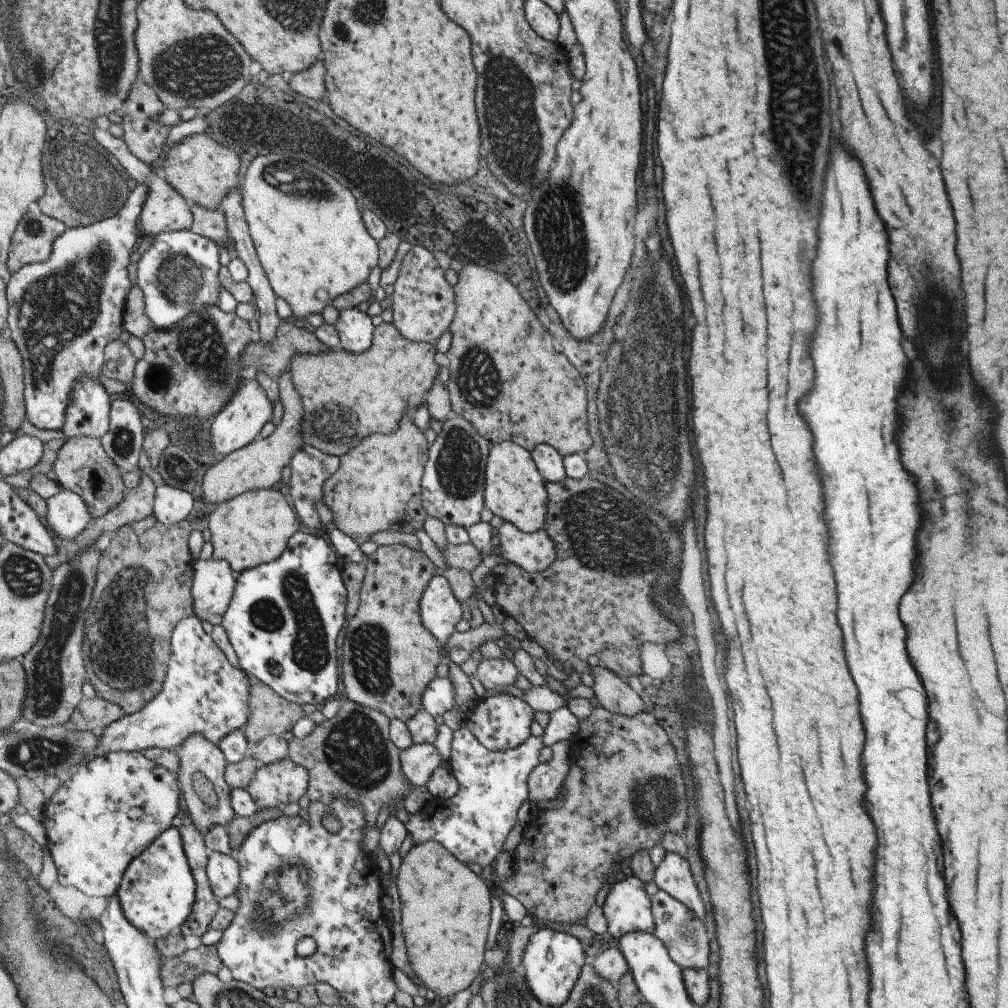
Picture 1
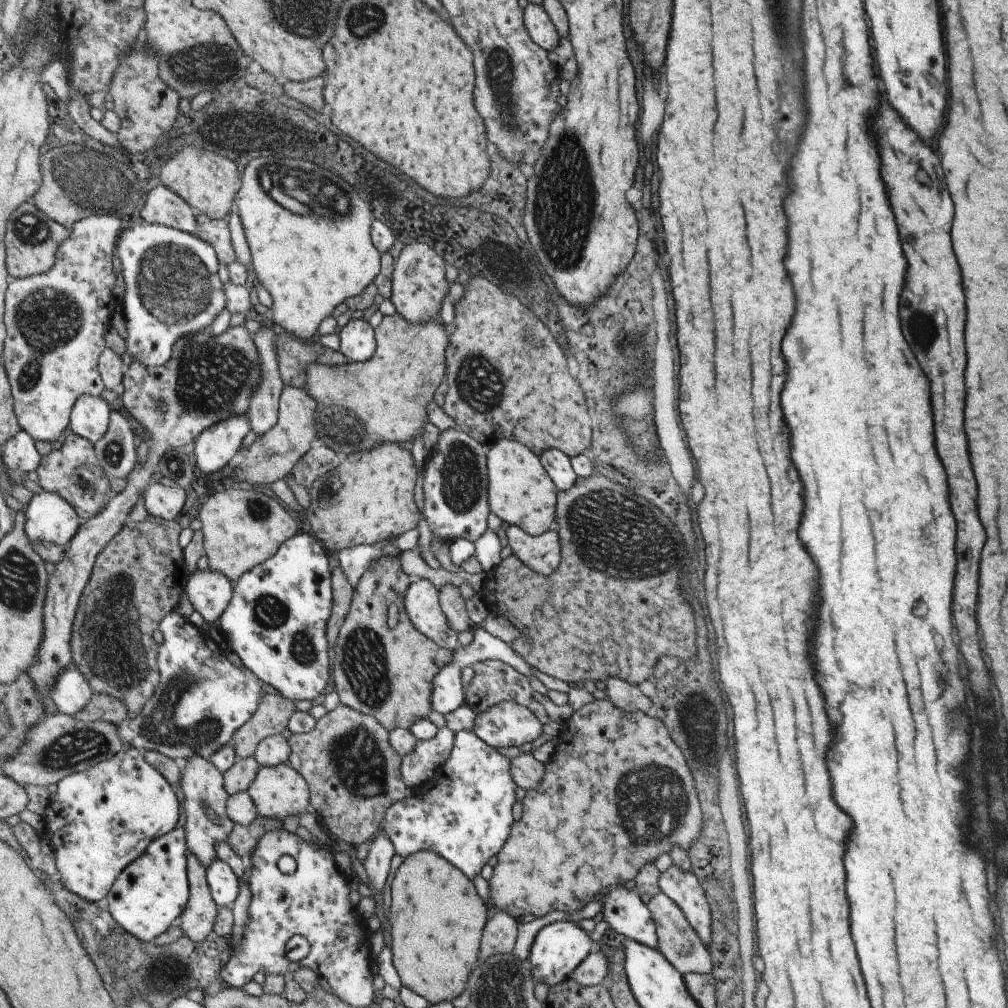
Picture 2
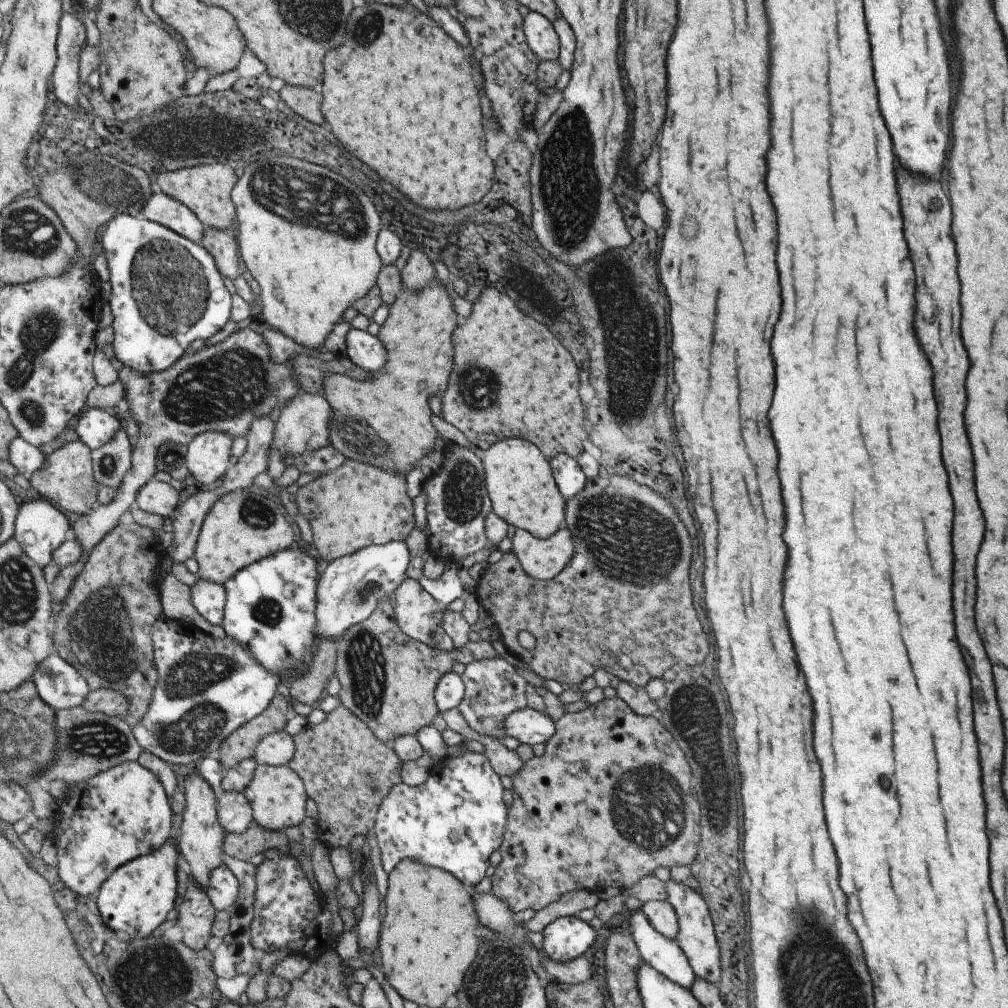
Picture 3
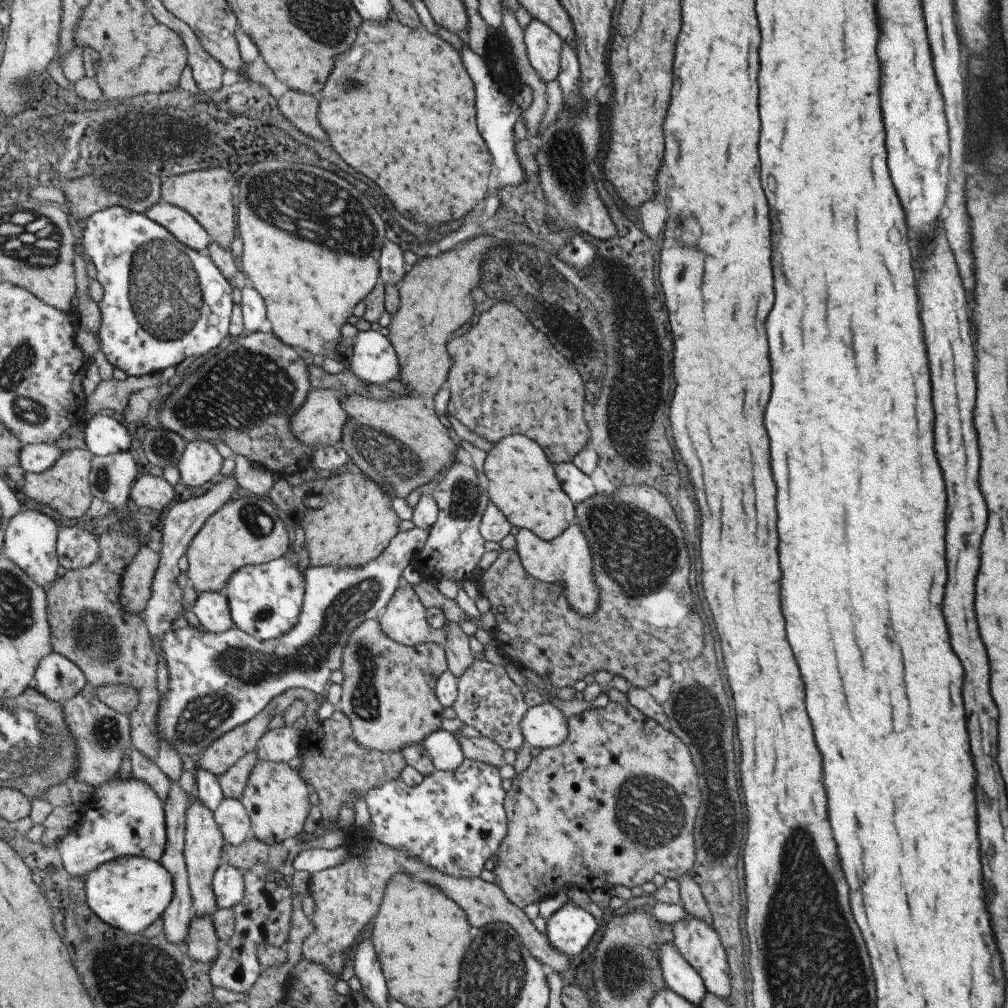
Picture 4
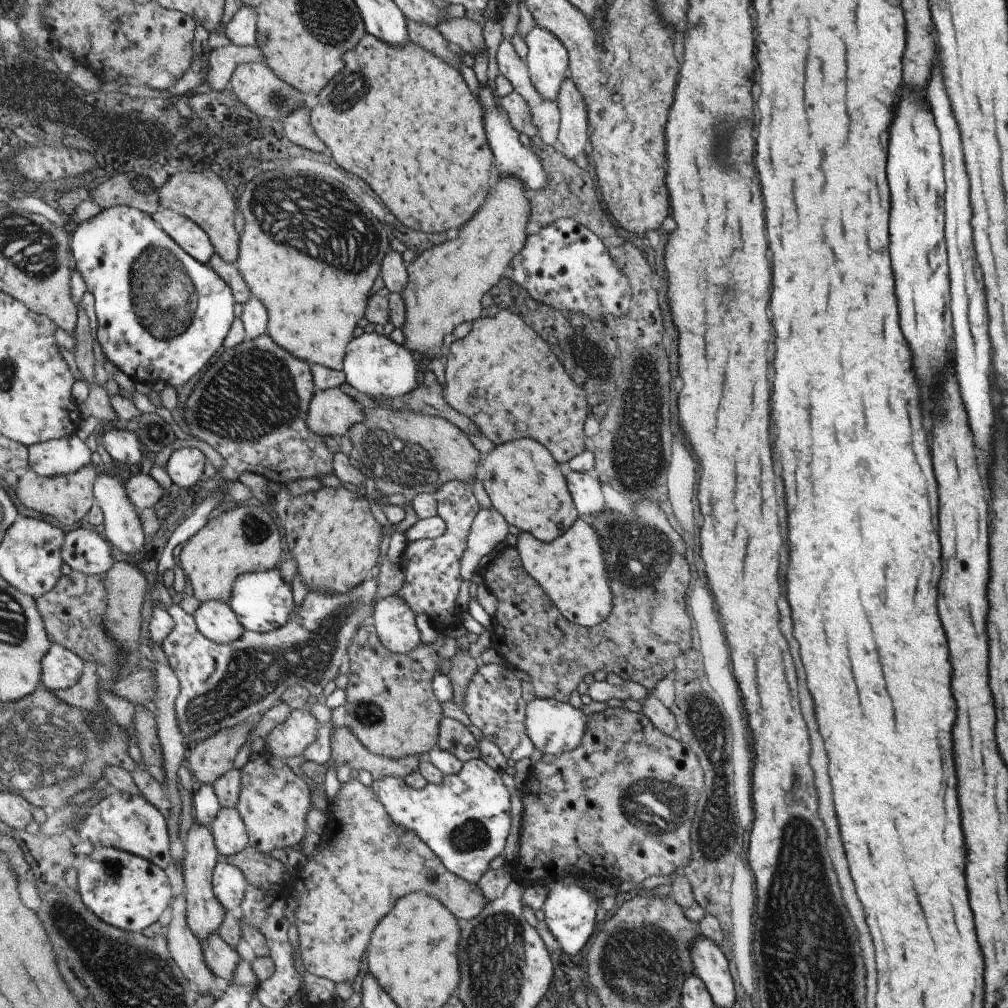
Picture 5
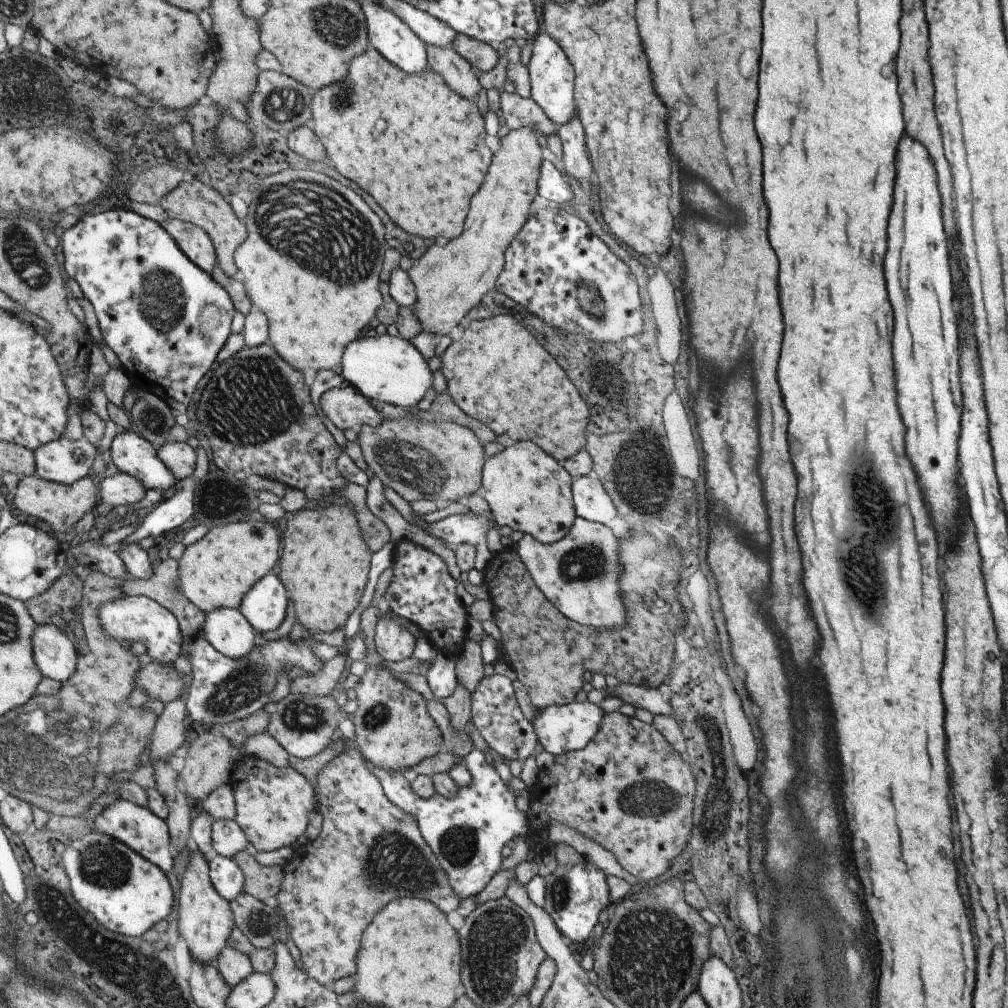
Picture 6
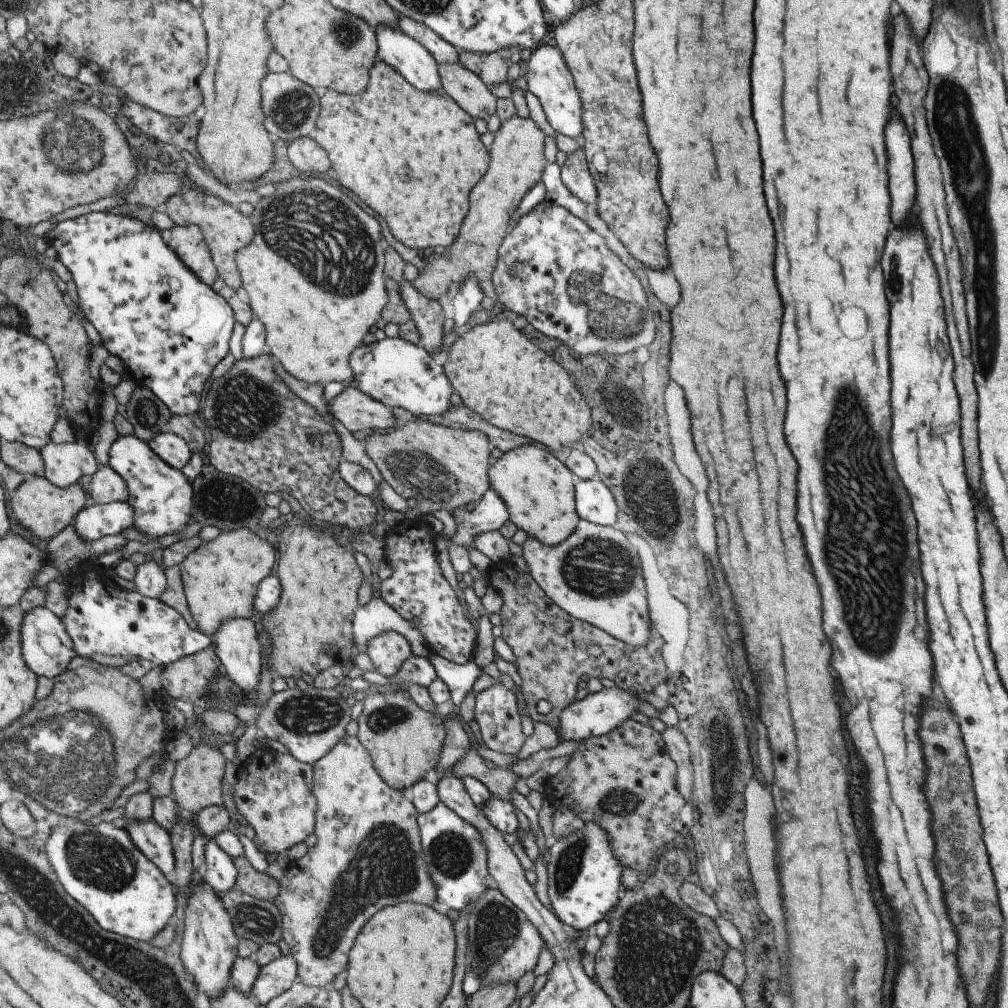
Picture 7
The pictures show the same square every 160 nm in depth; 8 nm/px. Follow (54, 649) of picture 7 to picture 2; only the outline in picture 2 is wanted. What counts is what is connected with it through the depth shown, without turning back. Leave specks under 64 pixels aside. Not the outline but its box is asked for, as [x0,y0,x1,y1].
[50,666,94,716]

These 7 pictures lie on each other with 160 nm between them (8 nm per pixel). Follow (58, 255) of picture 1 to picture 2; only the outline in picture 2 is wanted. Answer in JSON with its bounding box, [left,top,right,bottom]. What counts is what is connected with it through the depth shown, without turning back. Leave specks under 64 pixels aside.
[3,214,123,445]

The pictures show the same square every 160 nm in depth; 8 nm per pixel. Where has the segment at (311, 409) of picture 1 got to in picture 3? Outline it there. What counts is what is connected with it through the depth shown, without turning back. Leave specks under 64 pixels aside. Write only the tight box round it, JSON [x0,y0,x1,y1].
[323,282,463,475]

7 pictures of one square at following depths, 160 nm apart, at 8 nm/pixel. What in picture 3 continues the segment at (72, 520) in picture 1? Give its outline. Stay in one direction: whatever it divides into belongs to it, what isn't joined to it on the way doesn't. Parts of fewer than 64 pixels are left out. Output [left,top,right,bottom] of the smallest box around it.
[14,498,73,568]

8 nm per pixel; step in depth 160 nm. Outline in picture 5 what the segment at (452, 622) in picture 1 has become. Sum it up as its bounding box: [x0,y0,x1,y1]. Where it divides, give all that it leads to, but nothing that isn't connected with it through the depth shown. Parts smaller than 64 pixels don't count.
[373,594,423,654]

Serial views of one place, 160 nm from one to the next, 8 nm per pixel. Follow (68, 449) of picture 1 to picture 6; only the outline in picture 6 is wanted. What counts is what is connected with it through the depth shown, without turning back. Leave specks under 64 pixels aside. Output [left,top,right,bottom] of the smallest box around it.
[14,474,100,532]

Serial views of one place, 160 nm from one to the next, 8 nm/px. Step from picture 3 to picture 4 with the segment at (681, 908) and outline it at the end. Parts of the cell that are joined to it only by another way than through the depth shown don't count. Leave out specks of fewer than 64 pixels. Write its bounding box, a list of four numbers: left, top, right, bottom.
[670,915,730,1000]

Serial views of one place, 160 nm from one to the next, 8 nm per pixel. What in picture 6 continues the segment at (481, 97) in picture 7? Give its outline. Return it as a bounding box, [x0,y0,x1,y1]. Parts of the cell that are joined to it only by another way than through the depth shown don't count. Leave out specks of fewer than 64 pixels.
[427,46,481,99]

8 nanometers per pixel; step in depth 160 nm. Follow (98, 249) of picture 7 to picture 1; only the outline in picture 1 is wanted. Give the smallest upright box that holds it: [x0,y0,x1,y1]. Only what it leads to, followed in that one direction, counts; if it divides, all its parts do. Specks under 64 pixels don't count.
[136,229,221,329]

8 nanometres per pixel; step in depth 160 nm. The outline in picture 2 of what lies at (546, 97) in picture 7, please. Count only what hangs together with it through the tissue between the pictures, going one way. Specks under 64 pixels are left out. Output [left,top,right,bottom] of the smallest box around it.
[524,3,562,52]

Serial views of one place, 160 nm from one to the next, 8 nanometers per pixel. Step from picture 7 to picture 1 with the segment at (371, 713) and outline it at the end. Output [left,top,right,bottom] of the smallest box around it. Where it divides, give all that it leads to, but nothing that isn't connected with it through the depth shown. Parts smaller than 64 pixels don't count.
[341,543,445,722]

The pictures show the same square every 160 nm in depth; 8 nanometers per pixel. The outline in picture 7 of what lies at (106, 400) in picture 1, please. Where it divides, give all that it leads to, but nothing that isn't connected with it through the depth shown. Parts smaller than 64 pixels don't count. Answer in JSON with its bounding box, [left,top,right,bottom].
[109,434,195,540]

